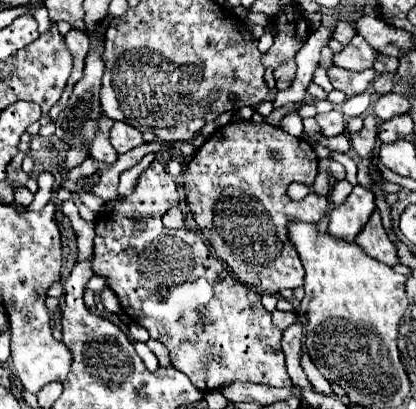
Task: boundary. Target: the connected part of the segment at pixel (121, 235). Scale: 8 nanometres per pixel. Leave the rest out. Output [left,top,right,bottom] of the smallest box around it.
[93,160,291,388]

